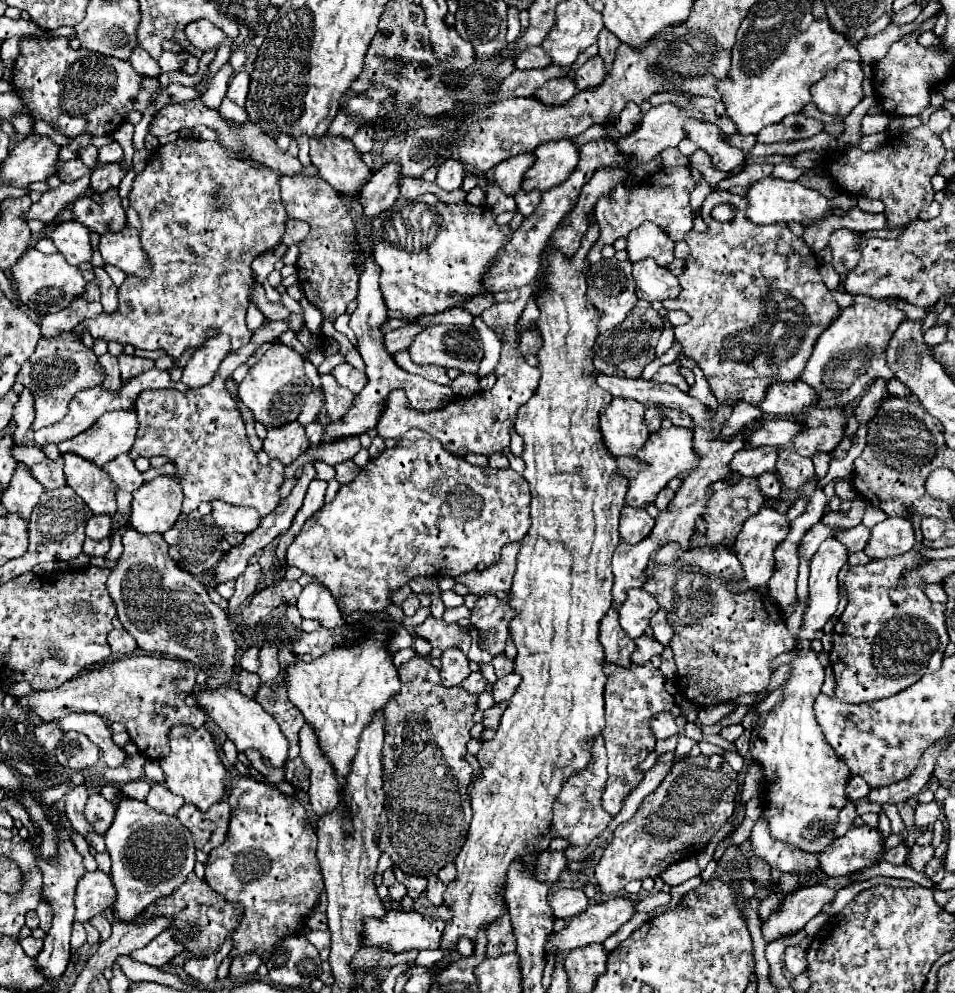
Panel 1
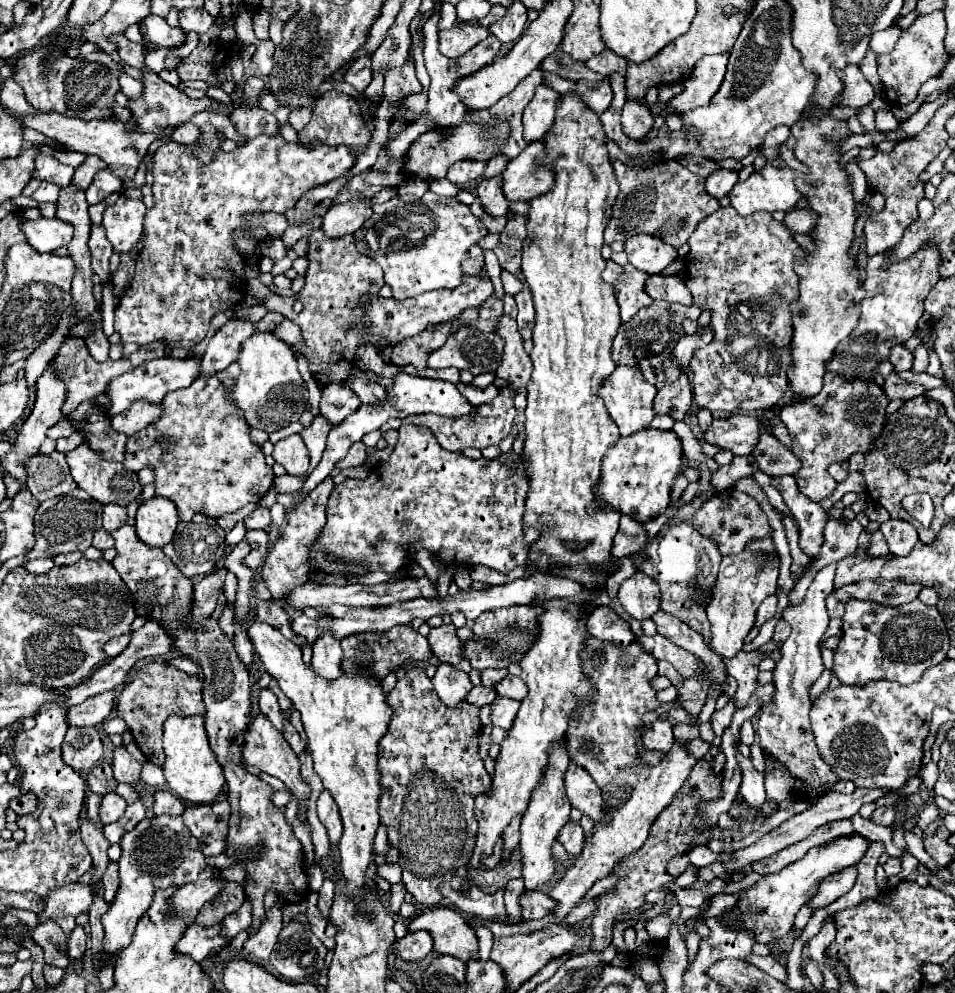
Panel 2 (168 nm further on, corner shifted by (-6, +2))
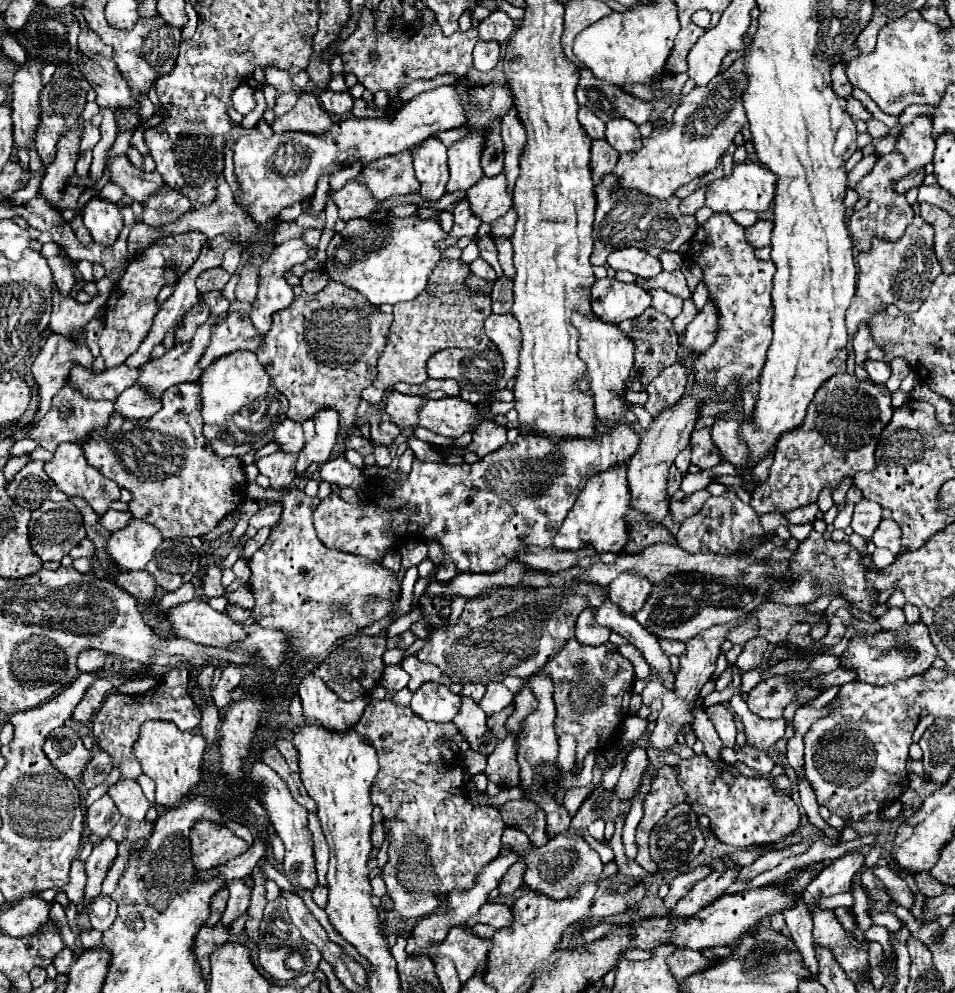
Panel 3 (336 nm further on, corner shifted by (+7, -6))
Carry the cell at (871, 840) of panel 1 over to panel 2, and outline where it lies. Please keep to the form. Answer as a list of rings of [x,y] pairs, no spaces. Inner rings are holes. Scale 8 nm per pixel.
[[[852,834],[844,836],[840,840],[832,840],[832,844],[824,844],[824,848],[812,848],[800,858],[798,862],[786,866],[782,872],[762,876],[752,888],[748,888],[742,898],[736,904],[736,912],[740,916],[740,924],[748,930],[754,930],[758,942],[776,942],[778,938],[786,936],[794,924],[796,912],[816,894],[816,888],[820,882],[830,876],[840,872],[842,868],[856,866],[866,850],[870,846],[870,840],[862,834]]]

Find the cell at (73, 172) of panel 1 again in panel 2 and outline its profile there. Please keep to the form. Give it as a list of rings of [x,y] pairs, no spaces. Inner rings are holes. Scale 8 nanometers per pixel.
[[[46,154],[36,156],[36,176],[34,178],[40,178],[44,182],[52,182],[58,186],[66,186],[70,184],[72,176],[74,176],[74,168],[58,162],[54,156],[46,156]]]

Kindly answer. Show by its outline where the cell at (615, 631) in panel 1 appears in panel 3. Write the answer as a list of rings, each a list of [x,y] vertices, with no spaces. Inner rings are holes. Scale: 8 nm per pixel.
[[[585,608],[579,618],[577,618],[577,626],[575,626],[575,638],[581,644],[589,644],[589,646],[601,646],[609,640],[611,630],[603,628],[597,620],[595,620],[595,610],[593,608]]]

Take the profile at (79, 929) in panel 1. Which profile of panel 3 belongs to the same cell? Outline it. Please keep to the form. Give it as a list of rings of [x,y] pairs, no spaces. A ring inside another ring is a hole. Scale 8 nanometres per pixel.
[[[65,948],[63,952],[59,952],[59,956],[53,960],[53,966],[57,968],[59,974],[67,974],[69,968],[71,968],[71,964],[73,964],[73,954],[71,954],[69,948]]]

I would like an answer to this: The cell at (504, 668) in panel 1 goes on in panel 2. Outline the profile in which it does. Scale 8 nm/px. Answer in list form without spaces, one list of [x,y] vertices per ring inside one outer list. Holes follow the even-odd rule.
[[[486,668],[482,672],[482,684],[484,686],[496,686],[504,676],[508,676],[508,670],[506,668]]]

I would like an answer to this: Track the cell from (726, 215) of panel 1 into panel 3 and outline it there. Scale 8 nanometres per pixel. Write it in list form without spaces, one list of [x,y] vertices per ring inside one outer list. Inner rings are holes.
[[[605,176],[605,180],[599,182],[599,188],[595,188],[597,194],[597,214],[595,214],[595,226],[593,226],[593,240],[595,248],[591,254],[593,266],[603,266],[605,258],[619,248],[641,248],[649,252],[651,256],[659,256],[661,252],[677,252],[681,244],[689,242],[693,232],[697,230],[695,216],[683,216],[679,212],[679,198],[671,196],[665,202],[657,202],[651,196],[645,196],[641,192],[609,192],[611,184],[615,184],[615,176]]]

